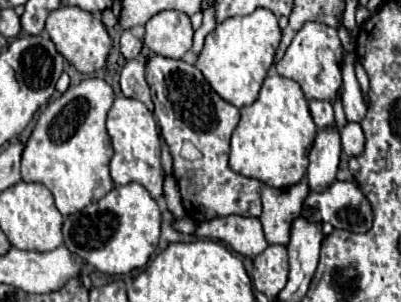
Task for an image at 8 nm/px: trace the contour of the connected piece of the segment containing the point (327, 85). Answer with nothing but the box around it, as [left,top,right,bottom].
[277,21,343,101]

